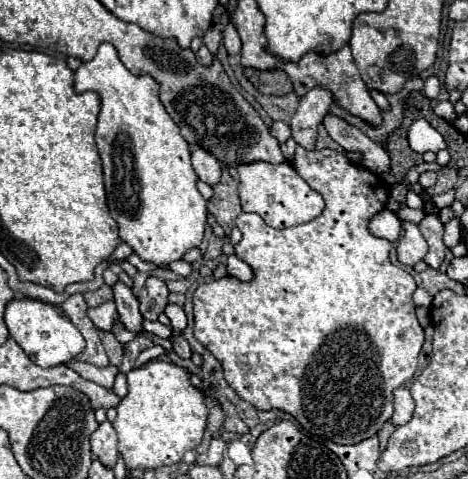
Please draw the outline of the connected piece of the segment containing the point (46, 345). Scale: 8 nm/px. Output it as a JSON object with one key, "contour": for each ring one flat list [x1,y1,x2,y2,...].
{"contour":[[13,299,5,307,5,323,9,335,17,341,17,345,27,353,27,357,39,367,55,367,65,361,75,359,83,347,85,339,79,329,65,317,59,315,55,307,43,303,39,299]]}

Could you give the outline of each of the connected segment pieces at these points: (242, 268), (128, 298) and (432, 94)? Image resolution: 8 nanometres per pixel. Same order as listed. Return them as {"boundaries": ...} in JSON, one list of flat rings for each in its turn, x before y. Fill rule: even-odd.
{"boundaries":[[[235,255,227,257,227,273,233,275,233,277,237,277,237,279,241,279,241,281,249,281,253,277,251,267,247,263,239,261]],[[117,281,113,285,113,293,115,293,115,305,117,305,117,311,119,311,119,319,125,323,125,327,129,331,141,331,141,311,139,311,139,301,137,297,133,295,131,287,127,287,125,283]],[[429,77,429,79,425,79,423,95,425,95,427,99,435,99,435,97,439,95,439,89,441,89,441,85,439,85,439,79,437,79,437,77]]]}

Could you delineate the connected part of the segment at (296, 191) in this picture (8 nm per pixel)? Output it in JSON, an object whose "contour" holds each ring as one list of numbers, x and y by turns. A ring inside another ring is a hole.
{"contour":[[263,161,241,163,237,165,237,175,239,175,239,197,243,211,261,215,261,219,273,229,287,229,293,225,307,223,317,215,321,215,325,207,323,197,317,191,313,191,287,163,281,165,271,165]]}

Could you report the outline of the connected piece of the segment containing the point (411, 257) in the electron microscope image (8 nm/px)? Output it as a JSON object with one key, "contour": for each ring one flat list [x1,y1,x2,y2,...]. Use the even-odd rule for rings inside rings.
{"contour":[[402,221,403,237,397,243,397,257,401,265,409,265,413,267,415,263,419,263,425,253,427,253,427,241,423,239,421,231,417,225]]}

